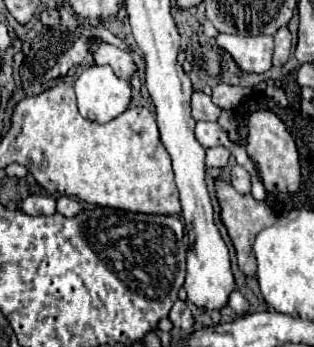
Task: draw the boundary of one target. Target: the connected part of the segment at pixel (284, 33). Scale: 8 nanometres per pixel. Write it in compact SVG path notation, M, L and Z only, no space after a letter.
M281 27L281 29L275 33L275 55L273 55L273 65L275 65L275 67L281 67L281 65L287 61L289 49L291 49L289 29L287 29L287 27Z

